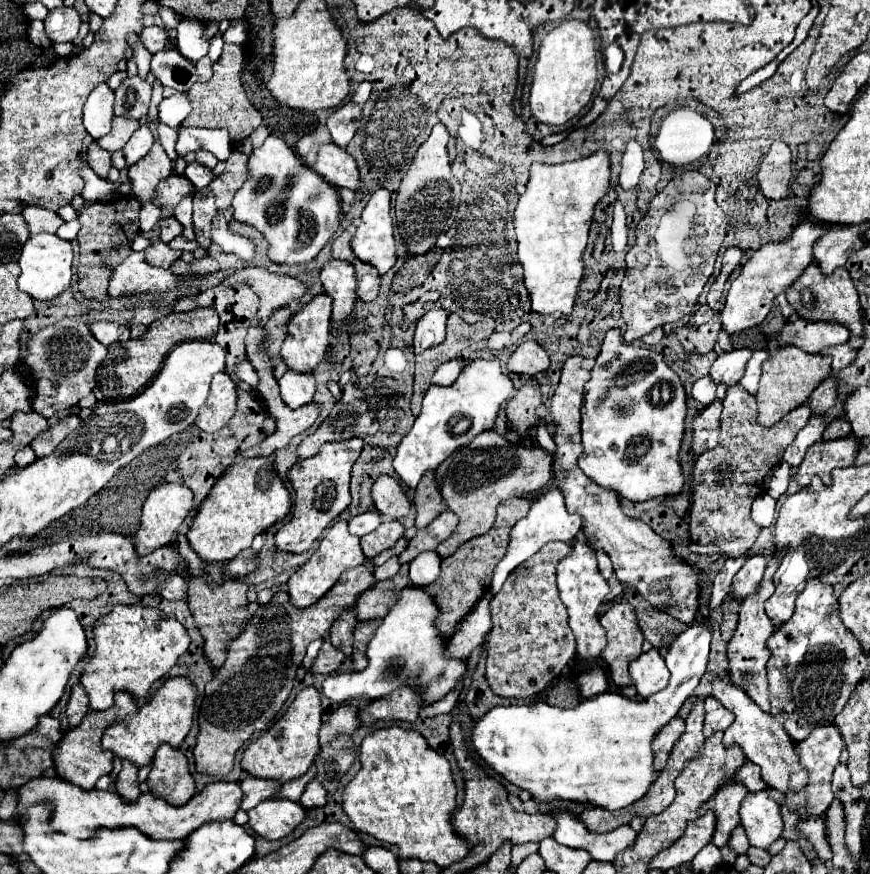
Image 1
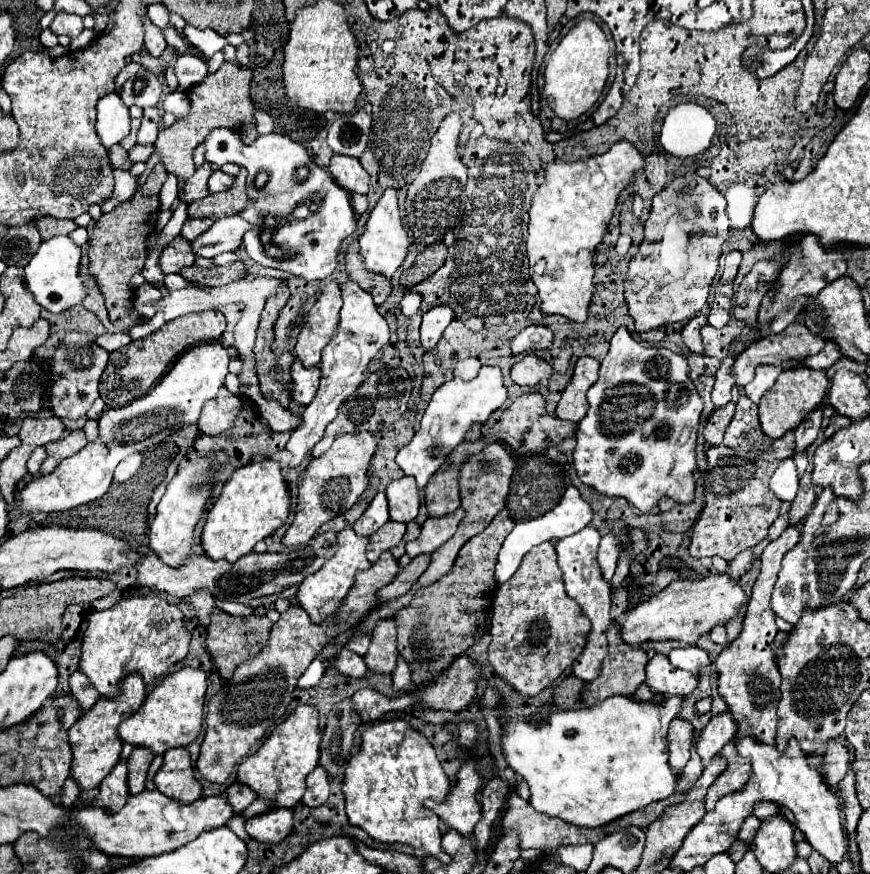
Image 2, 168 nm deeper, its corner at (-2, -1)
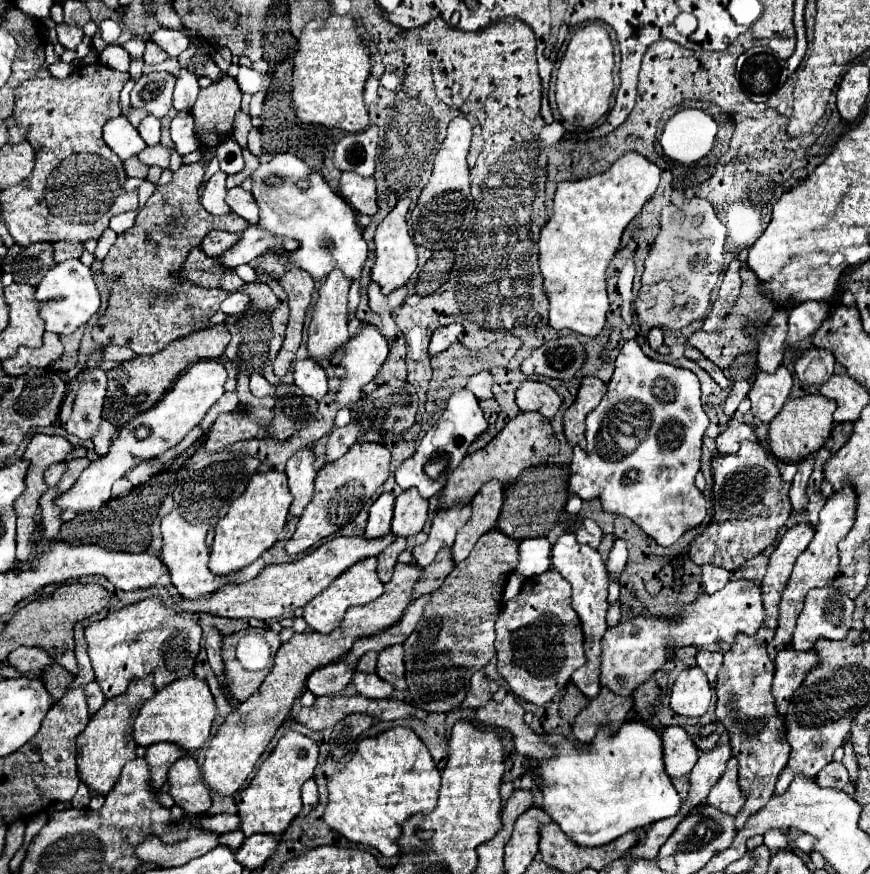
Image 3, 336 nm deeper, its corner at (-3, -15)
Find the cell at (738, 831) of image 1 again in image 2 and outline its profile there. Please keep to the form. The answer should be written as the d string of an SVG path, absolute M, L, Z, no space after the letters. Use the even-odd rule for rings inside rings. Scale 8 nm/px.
M749 816L749 818L743 822L741 830L739 830L739 840L751 844L753 838L755 838L755 830L759 830L759 820L757 820L755 816Z

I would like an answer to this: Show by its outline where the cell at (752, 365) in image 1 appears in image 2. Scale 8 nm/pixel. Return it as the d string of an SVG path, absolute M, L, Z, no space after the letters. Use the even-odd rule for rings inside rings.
M757 366L757 370L755 370L755 378L743 388L745 390L745 394L755 402L755 404L759 404L761 402L761 398L773 388L773 384L775 384L775 380L777 380L777 376L783 372L783 368L781 366Z

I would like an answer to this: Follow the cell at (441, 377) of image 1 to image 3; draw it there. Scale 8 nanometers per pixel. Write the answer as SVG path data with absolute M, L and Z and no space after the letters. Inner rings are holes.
M482 370L474 376L470 376L468 384L466 384L468 390L472 390L472 394L482 400L482 398L492 398L492 376L488 370Z

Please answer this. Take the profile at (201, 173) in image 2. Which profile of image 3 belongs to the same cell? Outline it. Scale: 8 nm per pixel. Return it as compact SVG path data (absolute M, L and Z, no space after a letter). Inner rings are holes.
M216 172L216 174L206 182L206 186L202 188L200 204L202 204L204 210L210 212L210 214L228 214L230 208L228 208L228 204L224 202L224 196L226 196L226 174L224 174L224 172Z

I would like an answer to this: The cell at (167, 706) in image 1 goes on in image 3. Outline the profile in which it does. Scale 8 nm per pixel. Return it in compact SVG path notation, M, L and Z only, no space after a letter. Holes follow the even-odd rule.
M194 674L172 682L170 686L158 690L150 700L146 700L134 720L134 742L148 748L156 742L172 742L184 754L194 754L210 738L210 726L216 716L216 706L208 684Z

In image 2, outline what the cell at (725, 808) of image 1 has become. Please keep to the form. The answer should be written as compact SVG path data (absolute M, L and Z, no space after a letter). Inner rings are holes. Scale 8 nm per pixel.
M733 742L725 744L725 748L721 750L721 756L727 760L727 768L719 774L719 778L707 790L707 798L705 798L707 810L713 810L719 798L741 790L751 778L751 760L739 756Z

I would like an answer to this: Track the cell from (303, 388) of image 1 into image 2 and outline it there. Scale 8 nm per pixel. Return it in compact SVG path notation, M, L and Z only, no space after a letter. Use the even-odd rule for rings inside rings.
M295 358L293 366L291 366L291 376L293 376L293 382L295 382L293 400L297 400L303 406L311 404L311 400L315 398L315 390L319 388L319 378L321 378L319 368L317 366L305 368L301 364L301 360Z

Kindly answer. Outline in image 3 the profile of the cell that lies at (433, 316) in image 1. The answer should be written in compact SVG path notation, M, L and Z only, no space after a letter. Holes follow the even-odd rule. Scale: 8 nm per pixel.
M450 324L450 326L436 328L434 334L432 334L432 338L430 338L430 348L428 348L430 356L436 356L436 354L444 352L452 342L460 340L462 332L464 332L464 328L460 324Z

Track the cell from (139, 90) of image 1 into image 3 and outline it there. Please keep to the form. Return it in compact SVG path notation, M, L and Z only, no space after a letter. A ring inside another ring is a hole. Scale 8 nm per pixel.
M152 72L144 74L130 92L132 108L142 108L148 114L162 118L172 108L172 90L176 78L168 72Z

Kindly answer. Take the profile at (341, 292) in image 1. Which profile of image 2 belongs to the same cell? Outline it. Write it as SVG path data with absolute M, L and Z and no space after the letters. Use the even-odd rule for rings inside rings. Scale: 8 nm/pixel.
M347 282L341 286L343 292L343 308L341 308L341 322L337 328L337 334L333 340L323 348L321 358L321 386L315 396L315 400L305 406L301 418L301 426L291 432L291 438L287 442L287 452L291 454L289 468L299 468L301 462L309 456L313 446L321 440L325 426L337 416L337 410L341 402L345 402L363 382L369 362L375 358L375 354L389 342L389 326L387 320L377 312L377 306L363 288L359 288L355 282Z

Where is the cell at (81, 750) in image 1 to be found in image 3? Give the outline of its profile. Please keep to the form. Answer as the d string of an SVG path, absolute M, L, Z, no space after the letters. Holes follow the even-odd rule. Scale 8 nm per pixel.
M152 676L132 680L128 690L112 700L108 700L88 722L84 732L78 734L76 746L78 746L78 776L88 786L90 794L106 796L110 788L116 784L122 768L126 762L134 760L136 754L136 742L132 740L132 724L138 716L140 706L144 700L148 700L156 692Z

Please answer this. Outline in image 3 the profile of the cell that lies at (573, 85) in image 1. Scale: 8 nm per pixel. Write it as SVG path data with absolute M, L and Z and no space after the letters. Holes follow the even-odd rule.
M588 24L574 32L564 52L564 58L556 76L556 104L564 122L588 128L596 124L610 108L612 96L612 68L614 54L608 32L600 24Z

